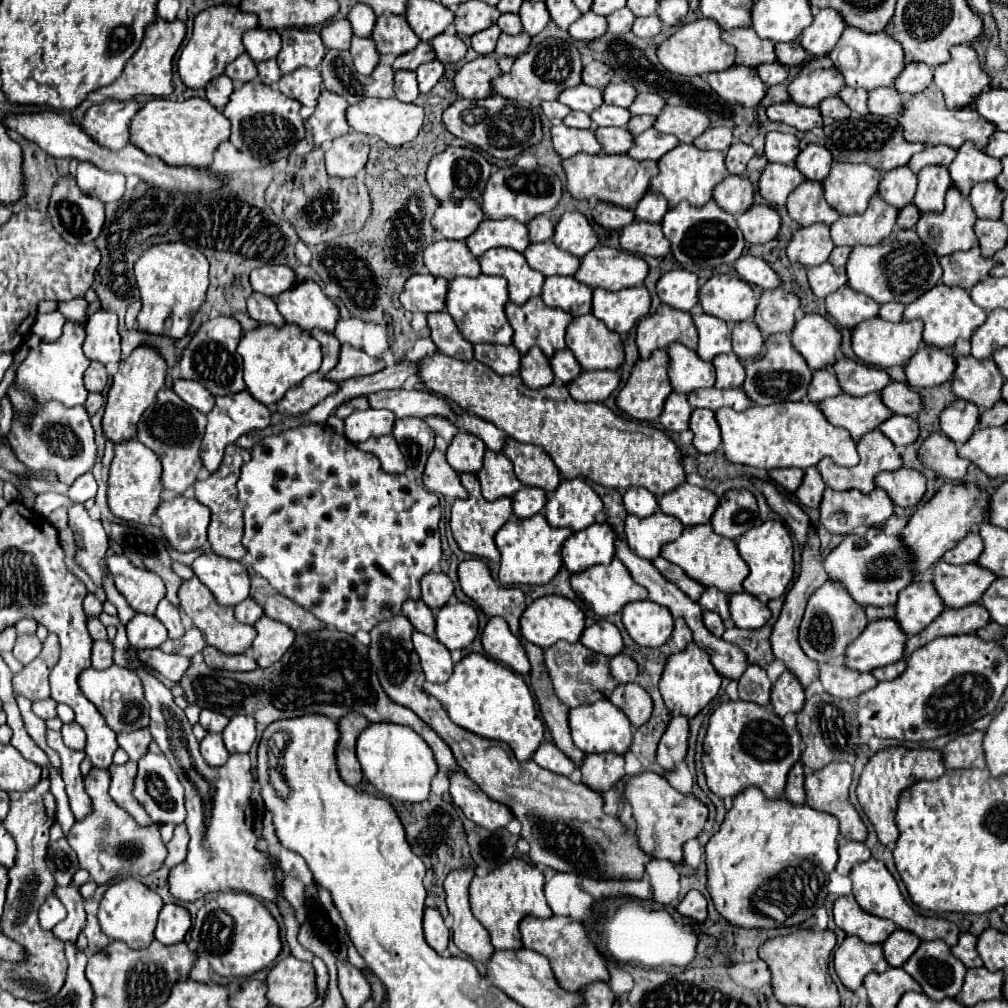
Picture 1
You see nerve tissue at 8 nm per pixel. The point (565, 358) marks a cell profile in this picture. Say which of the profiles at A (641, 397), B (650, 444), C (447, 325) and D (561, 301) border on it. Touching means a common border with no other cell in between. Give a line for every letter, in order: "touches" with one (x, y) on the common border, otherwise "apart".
A: apart
B: touches (562, 382)
C: apart
D: apart

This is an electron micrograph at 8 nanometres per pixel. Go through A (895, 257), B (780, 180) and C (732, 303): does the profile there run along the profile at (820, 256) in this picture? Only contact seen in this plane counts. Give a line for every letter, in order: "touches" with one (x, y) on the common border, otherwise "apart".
A: apart
B: apart
C: apart

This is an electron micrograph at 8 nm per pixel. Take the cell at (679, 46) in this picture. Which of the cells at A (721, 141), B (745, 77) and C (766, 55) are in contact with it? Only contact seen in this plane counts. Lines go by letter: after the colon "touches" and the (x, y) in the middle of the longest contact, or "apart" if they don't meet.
A: apart
B: touches (720, 70)
C: touches (729, 44)

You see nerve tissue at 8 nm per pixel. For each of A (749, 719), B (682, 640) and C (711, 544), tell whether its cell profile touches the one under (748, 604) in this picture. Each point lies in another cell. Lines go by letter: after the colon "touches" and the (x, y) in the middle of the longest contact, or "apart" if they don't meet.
A: apart
B: apart
C: touches (736, 592)

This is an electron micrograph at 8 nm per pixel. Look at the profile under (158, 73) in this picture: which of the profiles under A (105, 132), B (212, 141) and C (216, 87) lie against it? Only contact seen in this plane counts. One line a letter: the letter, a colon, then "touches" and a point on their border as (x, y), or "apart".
A: touches (123, 99)
B: touches (156, 97)
C: apart

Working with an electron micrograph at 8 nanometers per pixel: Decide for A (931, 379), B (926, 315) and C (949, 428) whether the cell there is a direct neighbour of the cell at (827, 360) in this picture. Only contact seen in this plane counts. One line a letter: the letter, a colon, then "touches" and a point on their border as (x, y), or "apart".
A: apart
B: apart
C: apart

